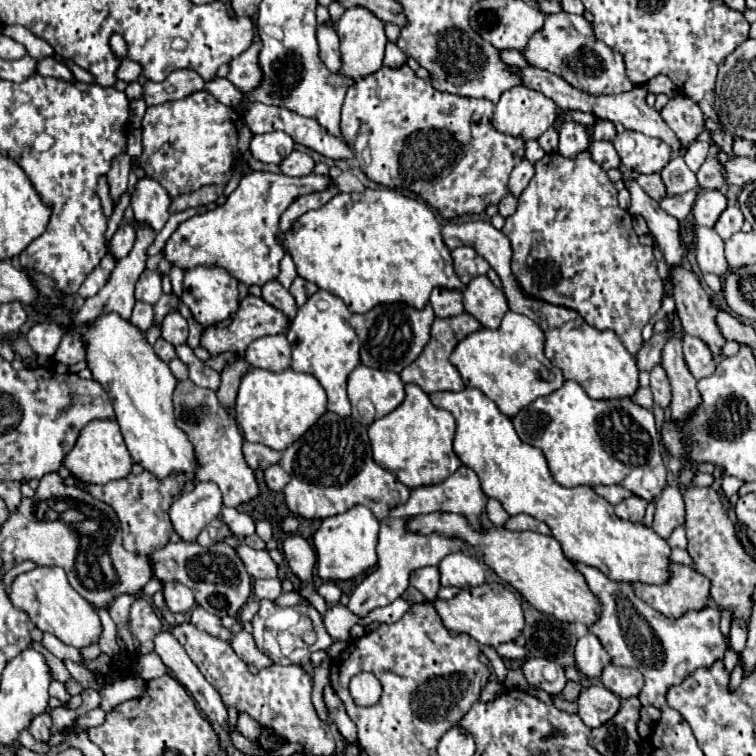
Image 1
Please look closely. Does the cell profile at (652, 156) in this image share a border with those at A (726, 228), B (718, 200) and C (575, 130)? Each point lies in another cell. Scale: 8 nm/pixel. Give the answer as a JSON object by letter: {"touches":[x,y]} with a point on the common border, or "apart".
{"A":"apart","B":"apart","C":"apart"}

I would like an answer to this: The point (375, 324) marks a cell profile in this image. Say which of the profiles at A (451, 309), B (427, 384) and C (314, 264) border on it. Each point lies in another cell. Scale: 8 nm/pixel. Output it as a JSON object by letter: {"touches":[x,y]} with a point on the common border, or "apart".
{"A":{"touches":[433,309]},"B":{"touches":[423,346]},"C":{"touches":[391,302]}}

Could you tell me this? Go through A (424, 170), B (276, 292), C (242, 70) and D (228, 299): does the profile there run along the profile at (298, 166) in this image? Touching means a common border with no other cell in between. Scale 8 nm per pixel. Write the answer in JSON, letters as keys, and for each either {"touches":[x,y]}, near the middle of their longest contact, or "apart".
{"A":"apart","B":"apart","C":"apart","D":"apart"}

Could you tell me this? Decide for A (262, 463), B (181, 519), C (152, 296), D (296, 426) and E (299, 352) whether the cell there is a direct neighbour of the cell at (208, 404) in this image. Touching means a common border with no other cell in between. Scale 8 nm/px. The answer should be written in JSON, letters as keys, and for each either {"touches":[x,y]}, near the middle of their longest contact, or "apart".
{"A":{"touches":[245,458]},"B":{"touches":[217,485]},"C":"apart","D":{"touches":[238,427]},"E":"apart"}

